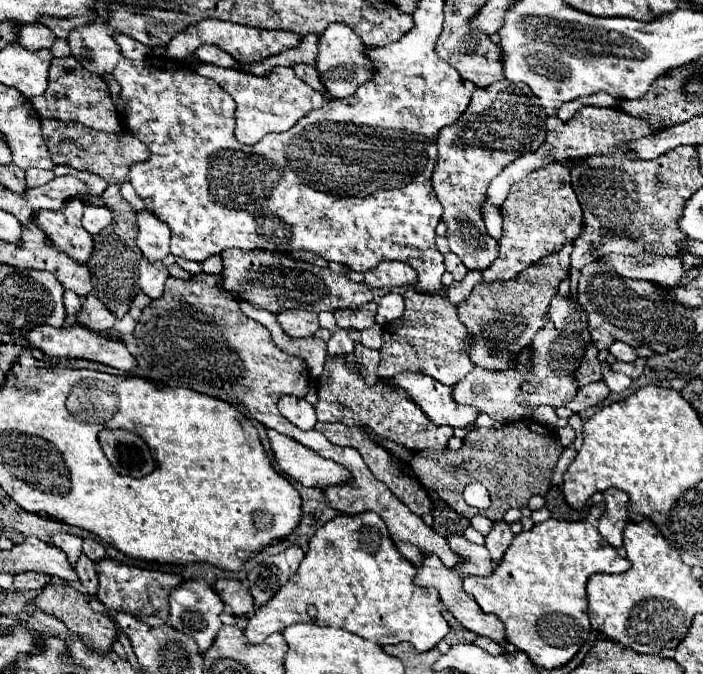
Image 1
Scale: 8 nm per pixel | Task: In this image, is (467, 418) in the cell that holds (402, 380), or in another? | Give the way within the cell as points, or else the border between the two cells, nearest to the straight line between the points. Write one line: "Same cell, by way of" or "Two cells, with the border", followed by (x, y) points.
Same cell, by way of (456, 415)

